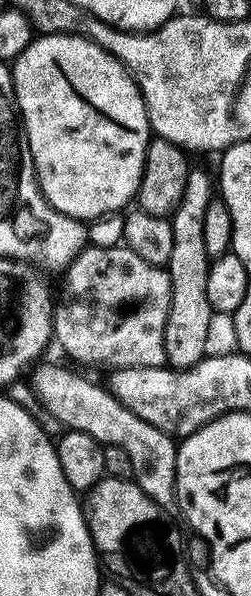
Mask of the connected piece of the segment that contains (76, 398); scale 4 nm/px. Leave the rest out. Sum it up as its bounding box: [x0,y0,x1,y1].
[30,365,177,511]

